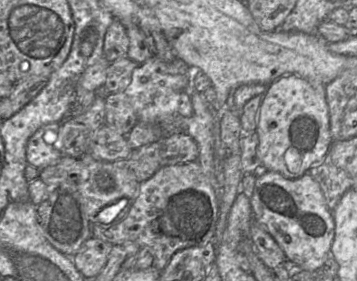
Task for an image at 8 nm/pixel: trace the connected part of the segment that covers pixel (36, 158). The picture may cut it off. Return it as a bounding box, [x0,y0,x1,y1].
[26,123,63,169]

